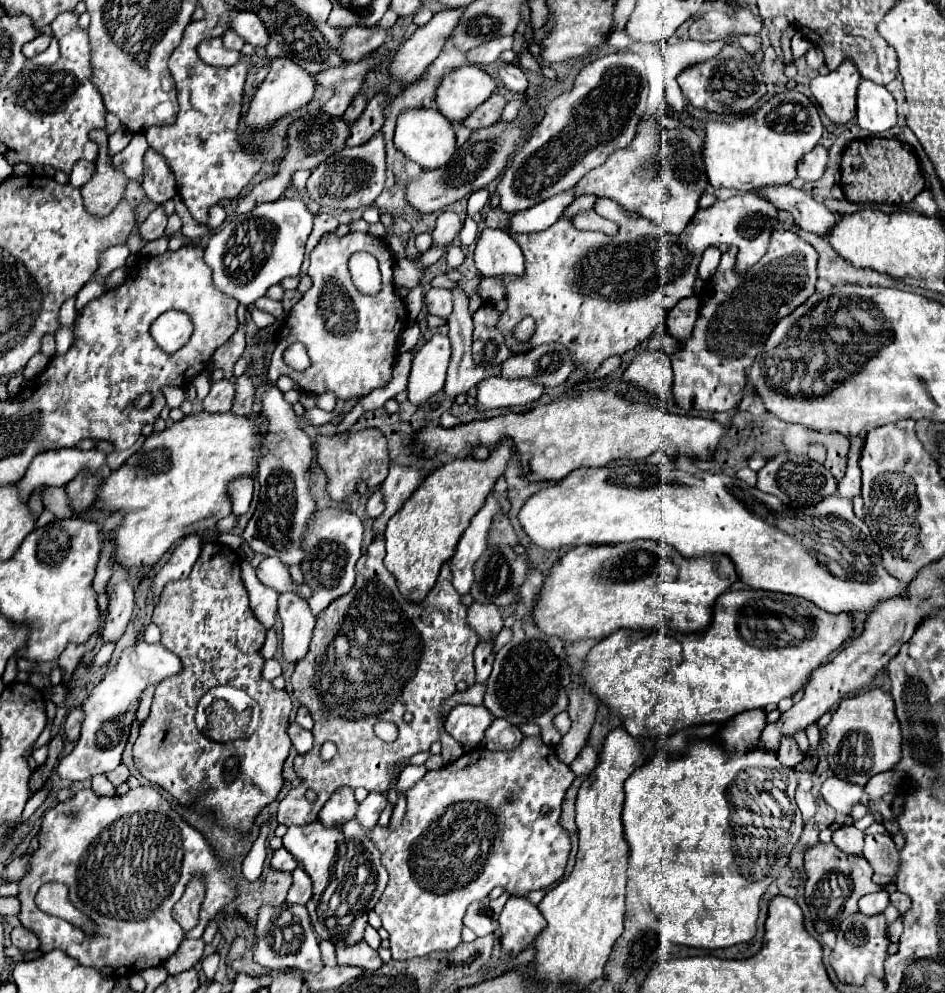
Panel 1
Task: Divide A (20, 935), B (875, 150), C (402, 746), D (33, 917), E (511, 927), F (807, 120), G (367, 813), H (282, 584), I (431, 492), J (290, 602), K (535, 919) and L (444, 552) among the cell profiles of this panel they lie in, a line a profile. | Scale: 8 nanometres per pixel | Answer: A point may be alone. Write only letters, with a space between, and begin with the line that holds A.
A
B
C
D
E K
F
G
H
I L
J

